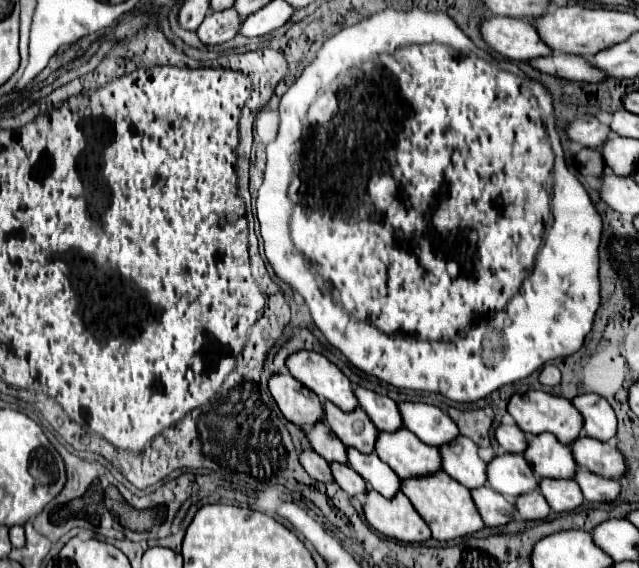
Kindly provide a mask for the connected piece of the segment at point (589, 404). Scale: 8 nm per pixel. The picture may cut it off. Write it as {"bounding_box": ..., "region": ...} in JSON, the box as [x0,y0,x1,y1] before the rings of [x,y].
{"bounding_box":[573,394,617,442],"region":[[[583,394],[573,398],[573,406],[583,414],[583,432],[591,438],[609,442],[617,434],[617,416],[611,404],[597,394]]]}

